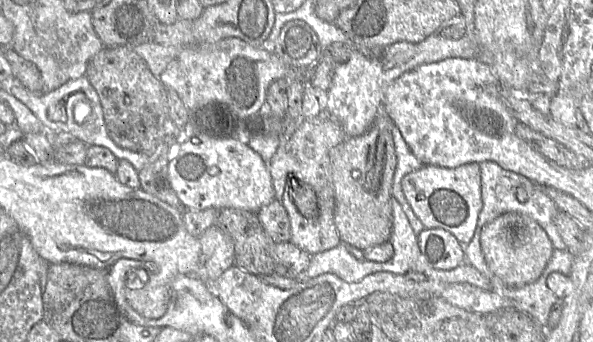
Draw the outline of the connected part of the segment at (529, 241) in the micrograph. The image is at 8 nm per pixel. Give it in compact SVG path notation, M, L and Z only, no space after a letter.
M517 212L501 214L483 227L481 249L490 271L511 288L538 280L554 251L543 228L531 217Z

